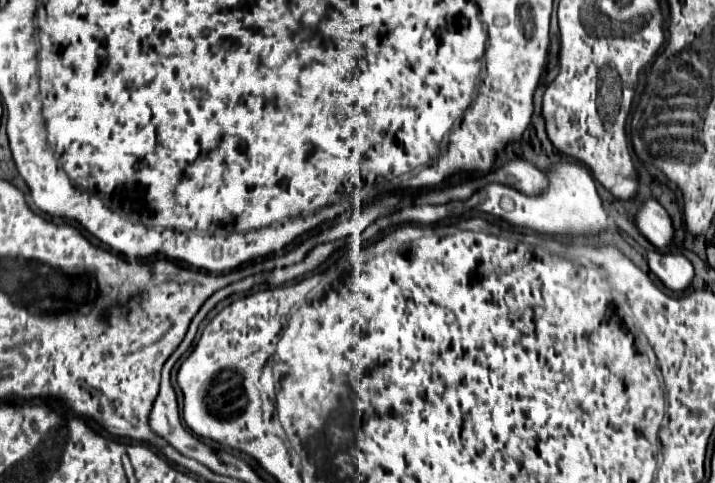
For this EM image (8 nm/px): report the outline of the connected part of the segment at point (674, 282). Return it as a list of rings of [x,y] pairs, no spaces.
[[[649,251],[647,261],[651,271],[663,281],[663,285],[675,293],[685,291],[693,281],[693,265],[681,253]]]

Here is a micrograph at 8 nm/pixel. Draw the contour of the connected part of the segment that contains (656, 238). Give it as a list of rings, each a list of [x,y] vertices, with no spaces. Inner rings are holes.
[[[655,199],[645,201],[639,209],[637,227],[657,249],[667,249],[673,245],[675,229],[671,217]]]

